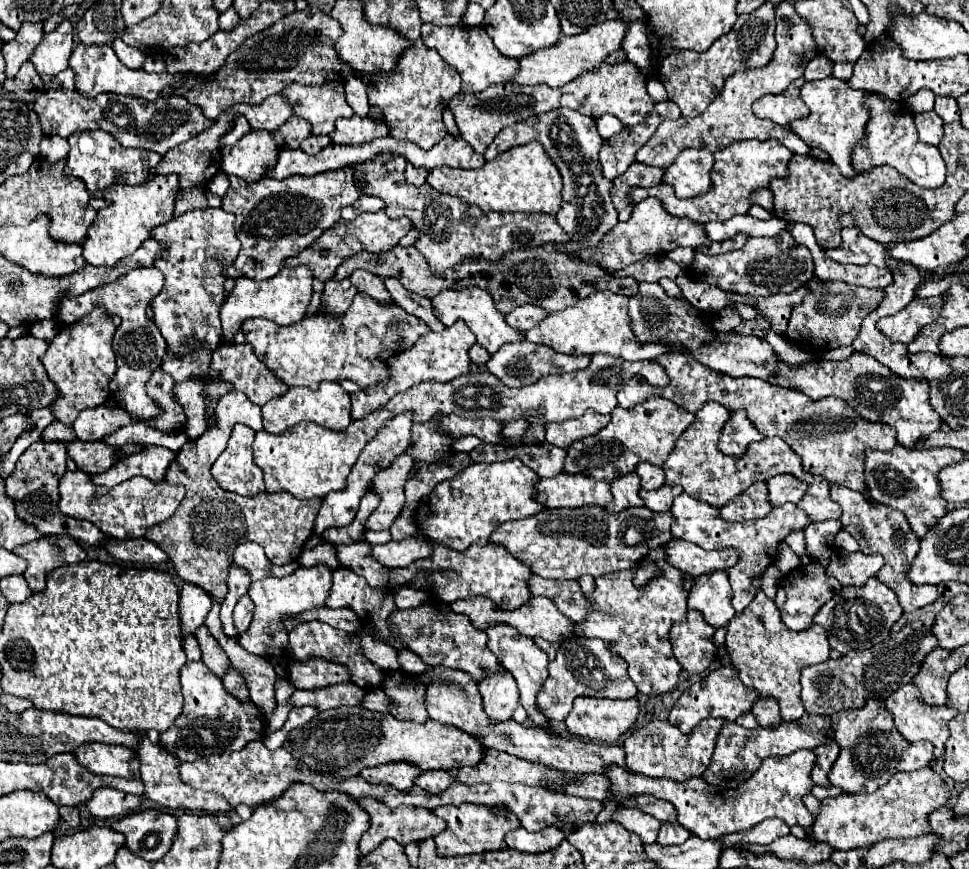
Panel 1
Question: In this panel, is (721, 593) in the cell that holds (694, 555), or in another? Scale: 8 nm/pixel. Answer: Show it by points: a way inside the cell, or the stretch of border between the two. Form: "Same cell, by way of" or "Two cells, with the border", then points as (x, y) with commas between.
Two cells, with the border (693, 577), (701, 577), (702, 574), (715, 573), (716, 570), (726, 571)

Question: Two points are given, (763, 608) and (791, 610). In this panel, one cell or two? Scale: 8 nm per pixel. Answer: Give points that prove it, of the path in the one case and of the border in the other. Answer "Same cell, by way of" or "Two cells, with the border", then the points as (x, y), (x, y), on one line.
Two cells, with the border (773, 600), (780, 611), (782, 622), (789, 629), (804, 631), (811, 628), (812, 624), (815, 623)

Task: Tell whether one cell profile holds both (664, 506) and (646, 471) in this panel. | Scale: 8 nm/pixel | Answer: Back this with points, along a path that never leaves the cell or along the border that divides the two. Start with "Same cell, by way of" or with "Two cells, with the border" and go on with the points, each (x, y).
Two cells, with the border (641, 489), (655, 490), (656, 488), (660, 488), (660, 486), (663, 486), (665, 483)

